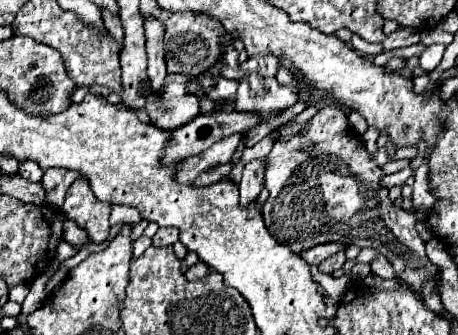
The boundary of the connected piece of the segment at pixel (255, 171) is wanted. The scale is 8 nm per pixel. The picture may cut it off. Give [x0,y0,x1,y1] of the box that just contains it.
[240,159,264,207]

